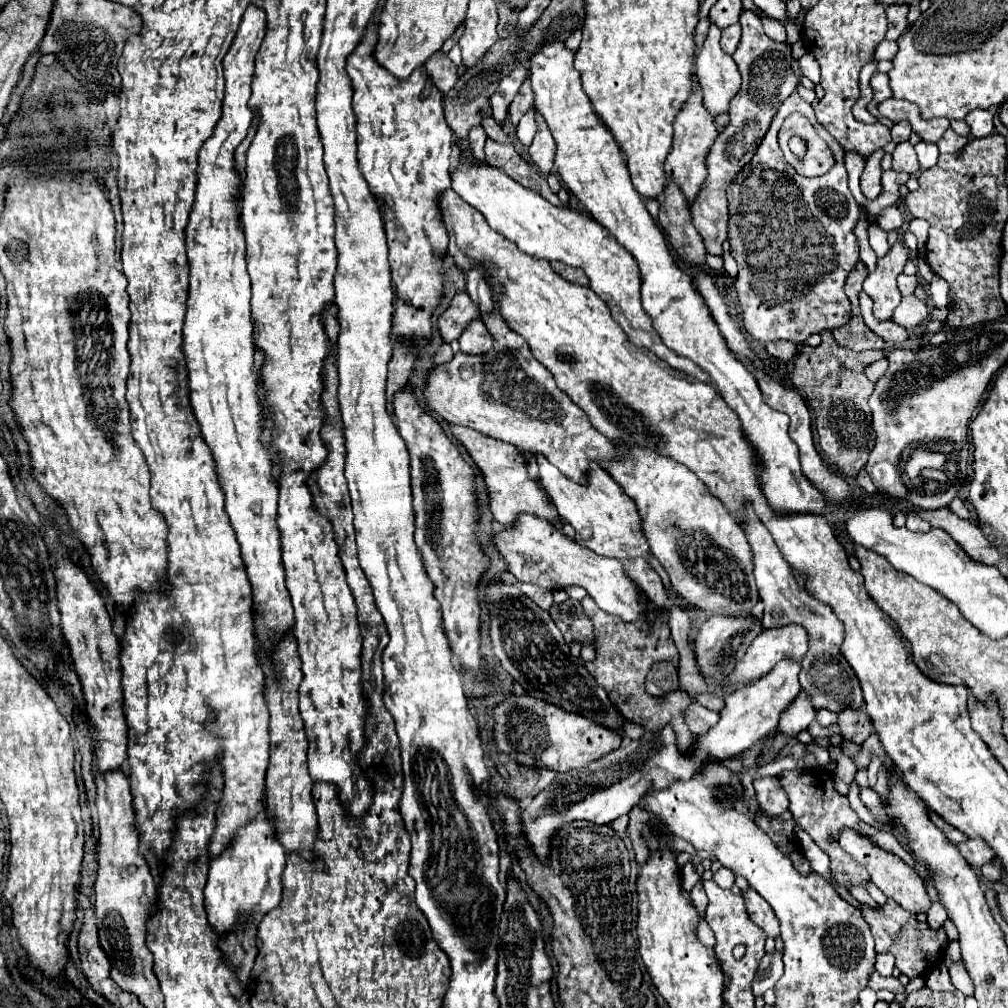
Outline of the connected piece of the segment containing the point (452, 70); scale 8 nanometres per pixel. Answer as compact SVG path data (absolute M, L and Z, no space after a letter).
M436 51L426 63L424 63L426 71L430 73L434 85L442 91L448 93L448 89L454 87L458 73L456 73L456 65L450 61L450 57L444 51Z

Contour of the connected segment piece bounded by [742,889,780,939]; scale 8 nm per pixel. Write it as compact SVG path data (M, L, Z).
M748 889L742 895L744 895L746 909L748 909L752 923L756 923L768 937L776 939L780 935L780 931L778 931L778 921L776 921L772 907L754 889Z

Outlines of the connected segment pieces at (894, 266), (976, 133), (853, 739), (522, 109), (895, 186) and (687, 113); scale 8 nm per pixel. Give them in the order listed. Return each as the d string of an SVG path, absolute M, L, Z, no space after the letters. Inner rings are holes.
M896 241L890 251L878 259L878 265L872 273L868 273L864 281L864 291L874 301L874 317L878 321L892 319L894 309L900 303L900 291L896 287L896 277L902 271L908 259L908 247Z
M976 109L976 111L968 113L968 117L964 121L970 125L970 135L972 137L988 137L994 131L992 113L990 111Z
M844 709L838 715L838 727L840 727L840 737L844 743L860 745L872 733L872 721L864 711Z
M526 77L524 85L520 87L520 93L516 93L514 101L510 103L510 121L516 125L520 121L520 117L534 105L534 93L530 87L530 81Z
M894 169L882 173L882 193L878 197L882 207L894 205L900 199L900 185L904 185L908 179L910 179L908 173L900 173Z
M692 75L692 95L688 97L688 101L684 103L684 109L680 109L680 113L676 115L676 121L672 123L674 125L674 143L672 143L670 155L666 157L666 165L664 165L666 173L670 173L670 177L680 185L680 189L688 197L688 203L694 199L702 181L706 179L704 157L718 135L714 117L708 115L708 109L704 109L704 101L700 101L700 85L696 85L696 81L698 81L698 77Z

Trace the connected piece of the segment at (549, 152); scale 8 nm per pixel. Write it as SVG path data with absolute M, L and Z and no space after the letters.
M538 115L538 133L536 133L532 145L528 147L528 153L530 153L530 159L538 167L540 173L548 175L552 171L556 143L552 139L552 133L550 133L548 125L544 123L544 119L540 115Z

